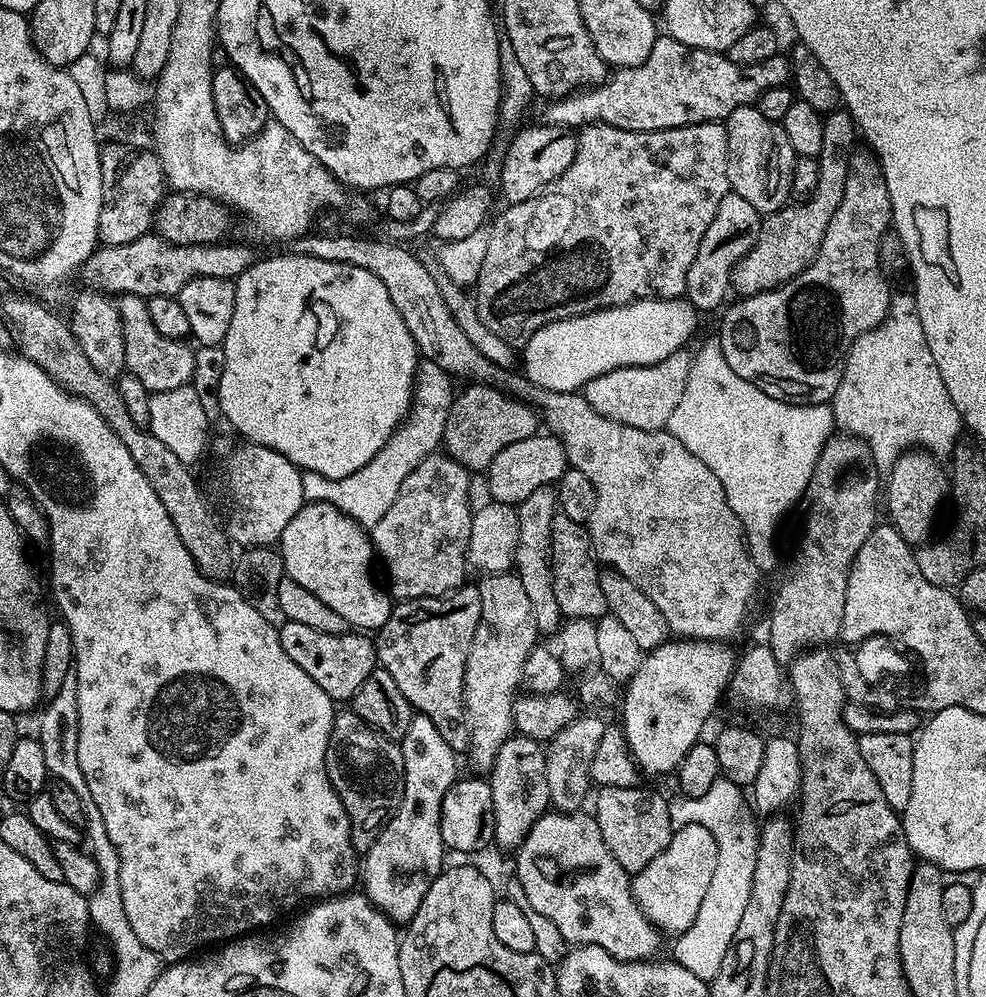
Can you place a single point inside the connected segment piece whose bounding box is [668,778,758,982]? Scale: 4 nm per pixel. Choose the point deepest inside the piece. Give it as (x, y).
(700, 948)

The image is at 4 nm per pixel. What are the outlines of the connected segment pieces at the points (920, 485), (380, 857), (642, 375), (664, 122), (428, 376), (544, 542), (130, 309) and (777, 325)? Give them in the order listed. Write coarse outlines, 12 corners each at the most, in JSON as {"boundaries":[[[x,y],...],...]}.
{"boundaries":[[[930,452],[887,469],[892,527],[913,546],[933,539],[950,480]],[[413,715],[402,802],[363,853],[362,892],[414,918],[446,864],[442,798],[458,754]],[[692,356],[598,374],[582,394],[598,414],[667,429]],[[657,35],[650,58],[551,101],[543,123],[653,132],[727,121],[790,80]],[[421,359],[396,433],[346,478],[304,472],[305,501],[371,530],[441,447],[453,379]],[[555,487],[518,506],[519,576],[537,633],[562,623],[552,573]],[[143,296],[118,300],[125,365],[149,393],[187,385],[193,345],[154,326]],[[875,152],[849,155],[822,246],[723,309],[730,370],[829,403],[888,317],[890,224]]]}

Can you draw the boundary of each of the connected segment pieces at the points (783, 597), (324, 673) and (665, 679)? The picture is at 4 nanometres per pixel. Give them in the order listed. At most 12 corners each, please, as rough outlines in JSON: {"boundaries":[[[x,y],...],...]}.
{"boundaries":[[[833,435],[804,491],[804,533],[768,616],[782,666],[840,635],[882,484]],[[279,625],[282,650],[334,702],[378,667],[376,646],[356,630],[322,634]],[[669,638],[624,692],[624,741],[648,776],[701,739],[737,657]]]}

